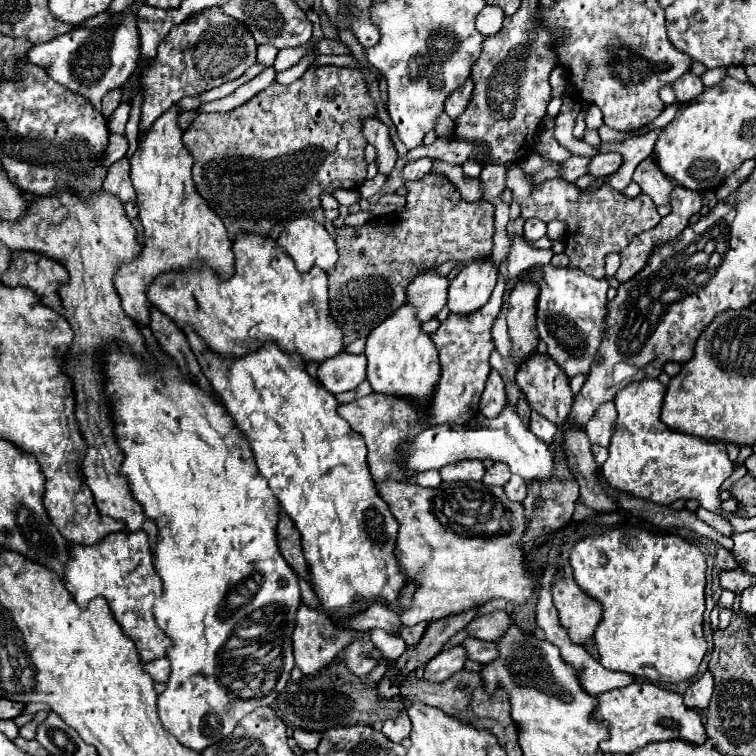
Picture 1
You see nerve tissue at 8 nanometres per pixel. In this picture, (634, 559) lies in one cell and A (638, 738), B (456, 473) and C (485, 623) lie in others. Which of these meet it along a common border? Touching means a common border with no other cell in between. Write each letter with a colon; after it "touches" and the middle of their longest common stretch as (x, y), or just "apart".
A: touches (648, 681)
B: apart
C: apart

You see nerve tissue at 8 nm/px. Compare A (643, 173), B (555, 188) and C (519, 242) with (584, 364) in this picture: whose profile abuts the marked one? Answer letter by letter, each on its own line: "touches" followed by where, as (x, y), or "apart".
A: apart
B: touches (585, 273)
C: touches (531, 267)

